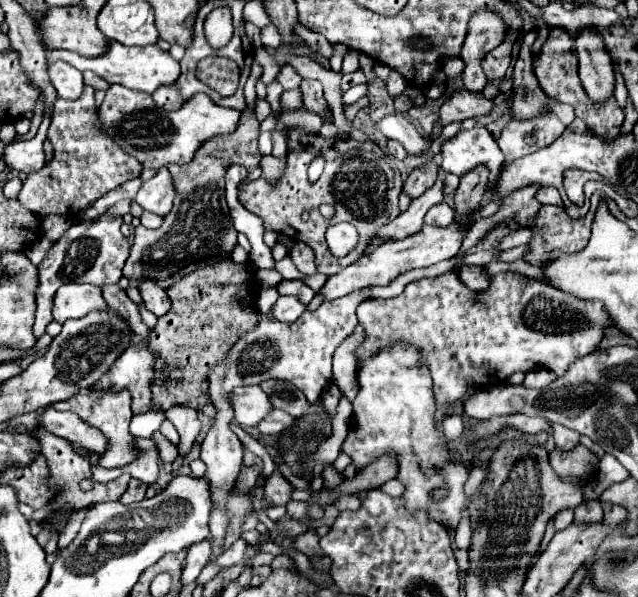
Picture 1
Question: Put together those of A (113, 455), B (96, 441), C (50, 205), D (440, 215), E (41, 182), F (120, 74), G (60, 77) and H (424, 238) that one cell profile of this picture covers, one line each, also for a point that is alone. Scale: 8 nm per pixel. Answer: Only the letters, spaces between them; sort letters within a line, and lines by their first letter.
A
B
C E
D
F
G
H

